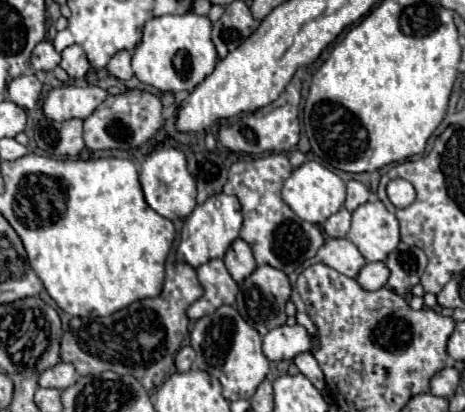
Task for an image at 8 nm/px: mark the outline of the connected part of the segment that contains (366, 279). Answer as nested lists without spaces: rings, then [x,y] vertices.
[[[366,263],[358,273],[358,283],[366,291],[378,291],[386,285],[390,277],[390,269],[384,263]]]

